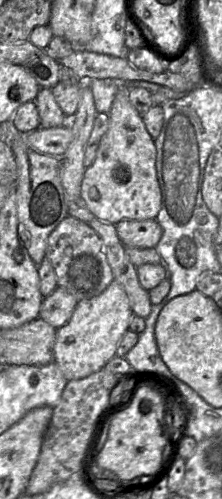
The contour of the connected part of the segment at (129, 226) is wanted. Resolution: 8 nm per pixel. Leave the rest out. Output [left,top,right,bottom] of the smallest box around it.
[115,219,163,248]

